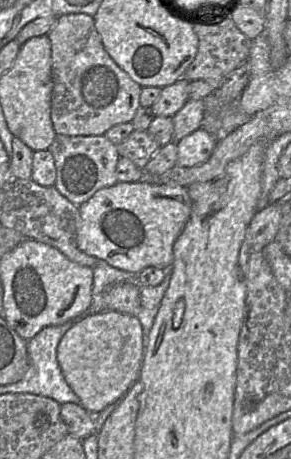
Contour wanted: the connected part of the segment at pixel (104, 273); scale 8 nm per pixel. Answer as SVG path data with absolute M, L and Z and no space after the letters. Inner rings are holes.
M97 260L93 267L92 302L83 316L105 311L103 292L108 286L134 280L136 280L136 275L115 268L104 260Z

